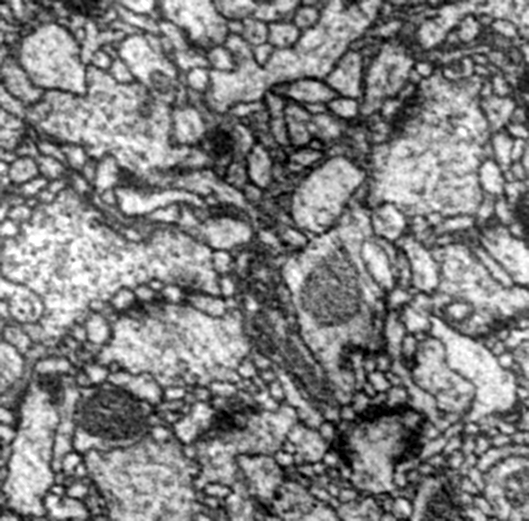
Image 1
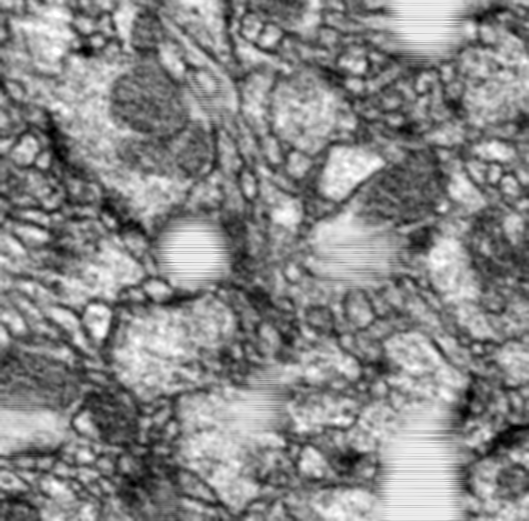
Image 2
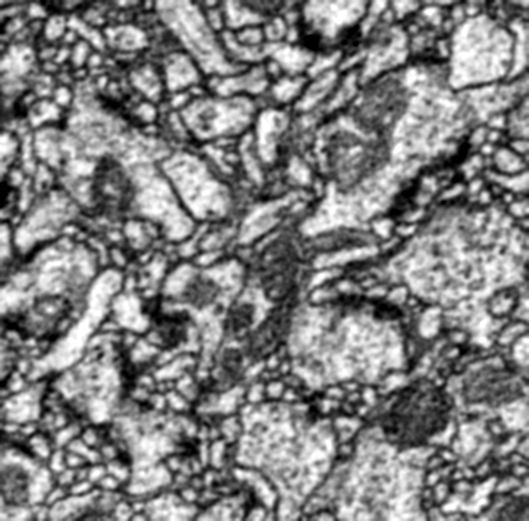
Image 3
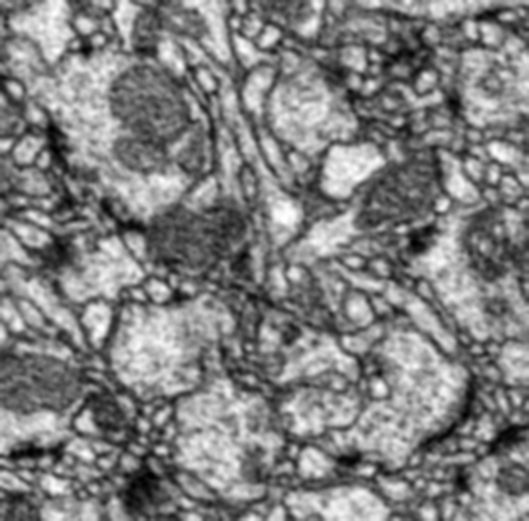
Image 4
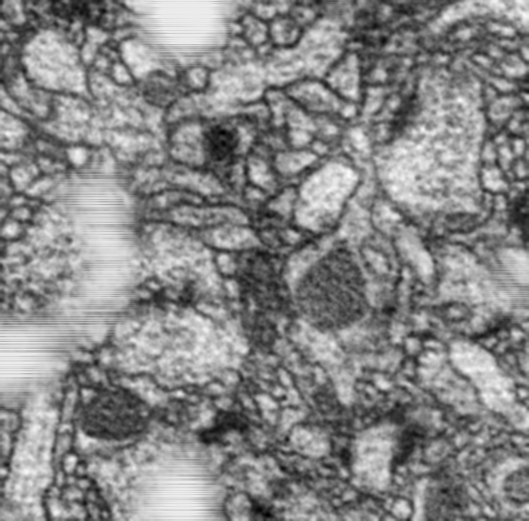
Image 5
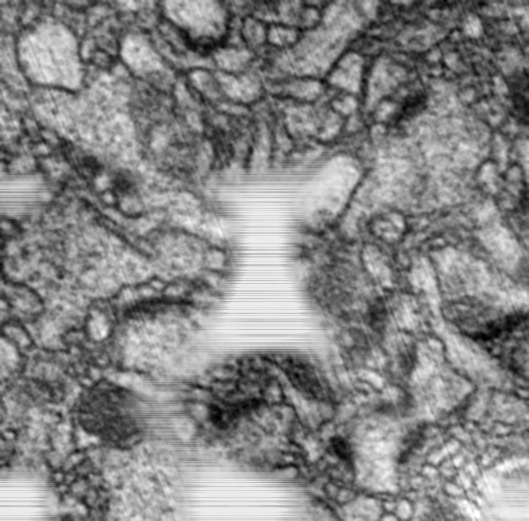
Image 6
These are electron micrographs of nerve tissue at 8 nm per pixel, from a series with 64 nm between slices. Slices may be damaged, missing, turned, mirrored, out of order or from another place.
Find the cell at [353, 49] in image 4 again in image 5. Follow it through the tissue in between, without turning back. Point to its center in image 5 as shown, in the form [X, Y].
[345, 78]

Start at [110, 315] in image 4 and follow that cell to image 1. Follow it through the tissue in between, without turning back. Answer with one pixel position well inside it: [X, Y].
[99, 328]

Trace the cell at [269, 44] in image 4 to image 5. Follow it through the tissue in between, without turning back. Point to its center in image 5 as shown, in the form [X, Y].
[284, 33]

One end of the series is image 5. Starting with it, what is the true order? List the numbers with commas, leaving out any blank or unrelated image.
5, 1, 6, 3, 2, 4

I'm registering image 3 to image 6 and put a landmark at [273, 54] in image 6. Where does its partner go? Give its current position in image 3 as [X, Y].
[255, 54]

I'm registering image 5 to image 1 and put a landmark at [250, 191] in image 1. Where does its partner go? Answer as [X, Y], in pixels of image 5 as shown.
[250, 191]

